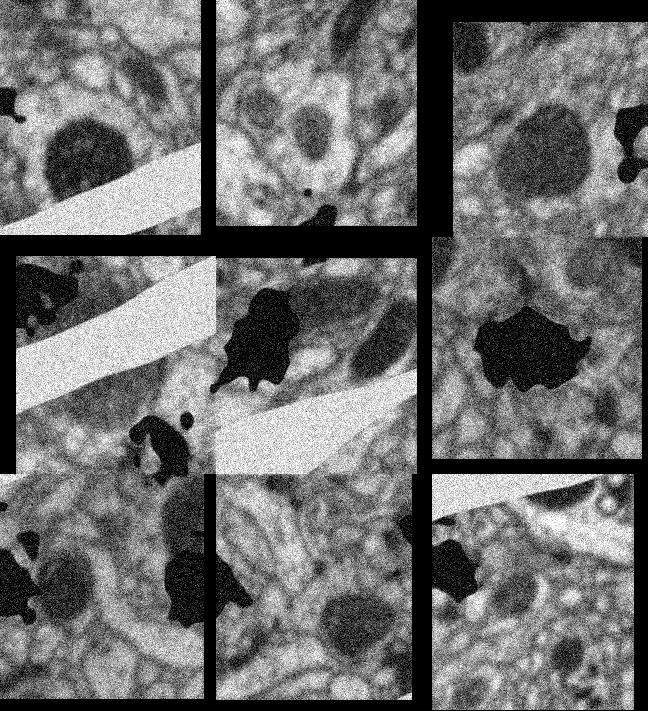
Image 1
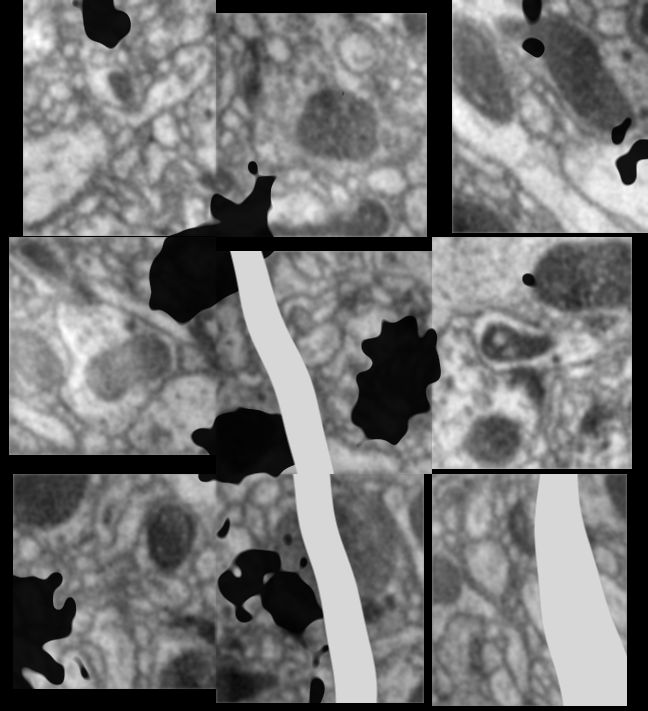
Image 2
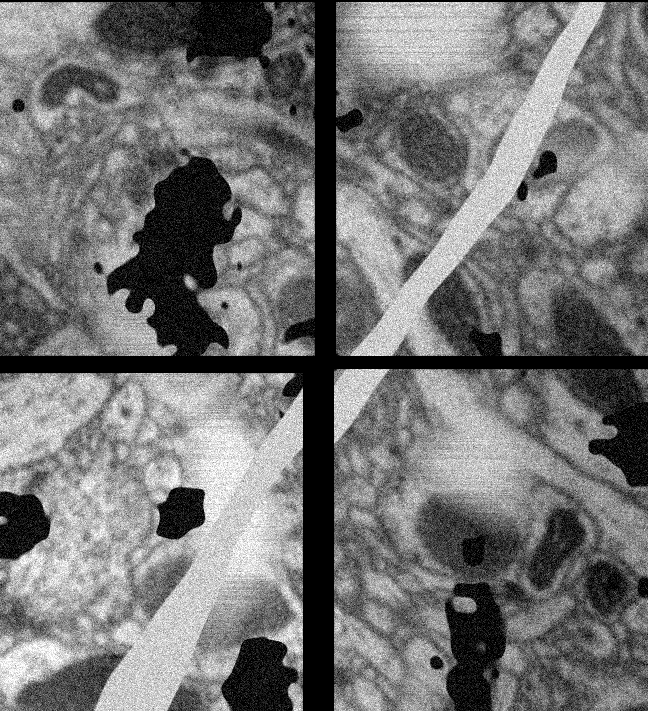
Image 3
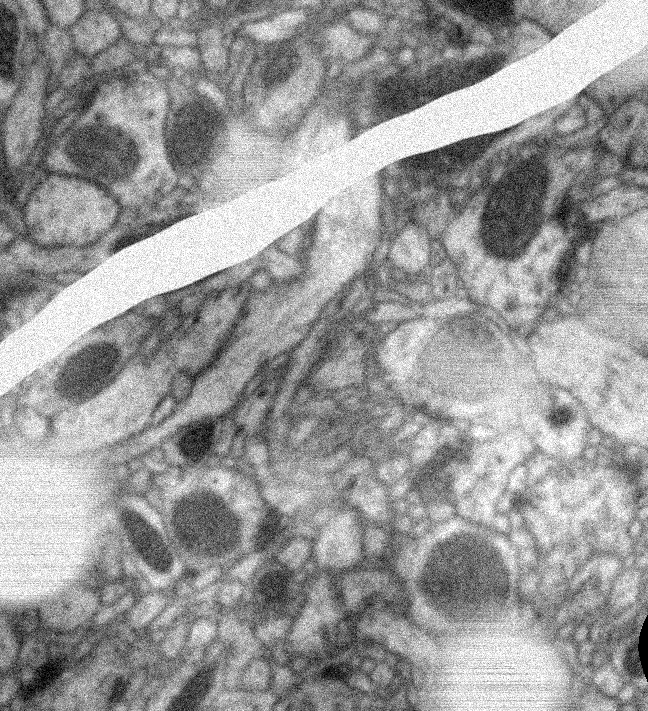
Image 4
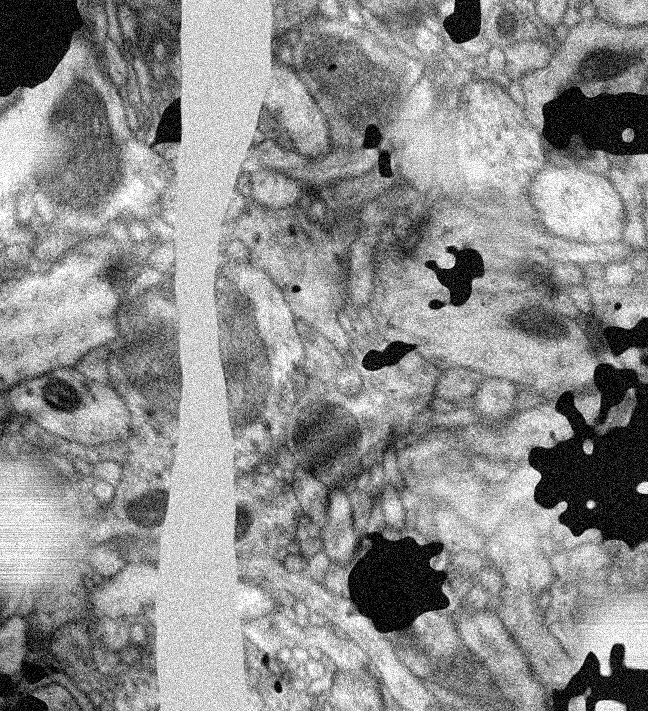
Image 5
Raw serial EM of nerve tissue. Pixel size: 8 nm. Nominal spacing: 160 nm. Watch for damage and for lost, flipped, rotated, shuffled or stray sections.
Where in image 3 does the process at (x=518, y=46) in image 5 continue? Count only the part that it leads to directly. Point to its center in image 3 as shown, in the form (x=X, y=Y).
(x=533, y=26)

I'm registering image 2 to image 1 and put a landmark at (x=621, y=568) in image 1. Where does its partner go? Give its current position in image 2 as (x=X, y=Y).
(x=36, y=72)

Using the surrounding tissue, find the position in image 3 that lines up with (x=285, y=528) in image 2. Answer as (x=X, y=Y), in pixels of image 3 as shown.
(x=287, y=290)

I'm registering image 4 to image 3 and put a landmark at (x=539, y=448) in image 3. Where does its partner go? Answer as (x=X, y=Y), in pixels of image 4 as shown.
(x=139, y=433)

